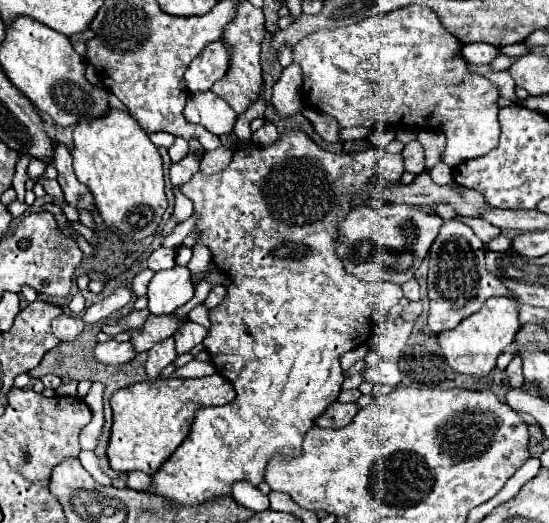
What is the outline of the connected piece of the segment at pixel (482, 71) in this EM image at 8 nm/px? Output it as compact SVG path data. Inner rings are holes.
M470 64L470 70L474 74L480 74L480 76L486 76L490 82L494 82L494 86L500 90L500 96L508 98L508 100L516 103L519 98L514 94L514 80L508 76L506 70L502 72L494 72L490 66L482 66L482 64Z

